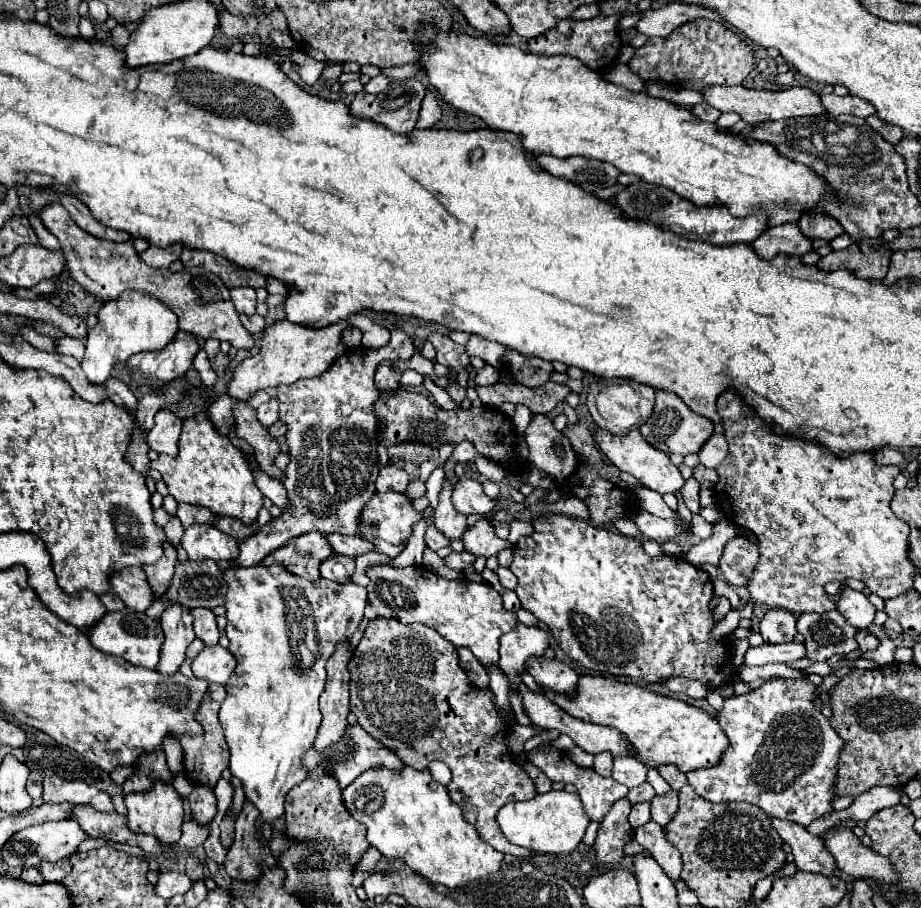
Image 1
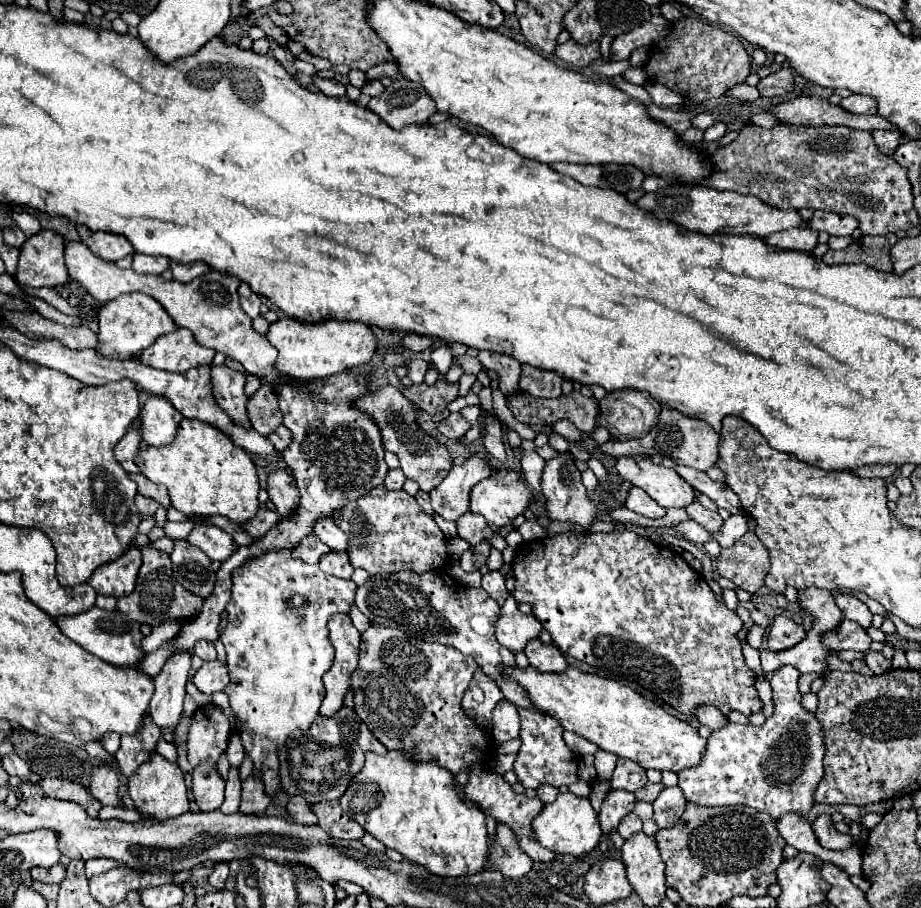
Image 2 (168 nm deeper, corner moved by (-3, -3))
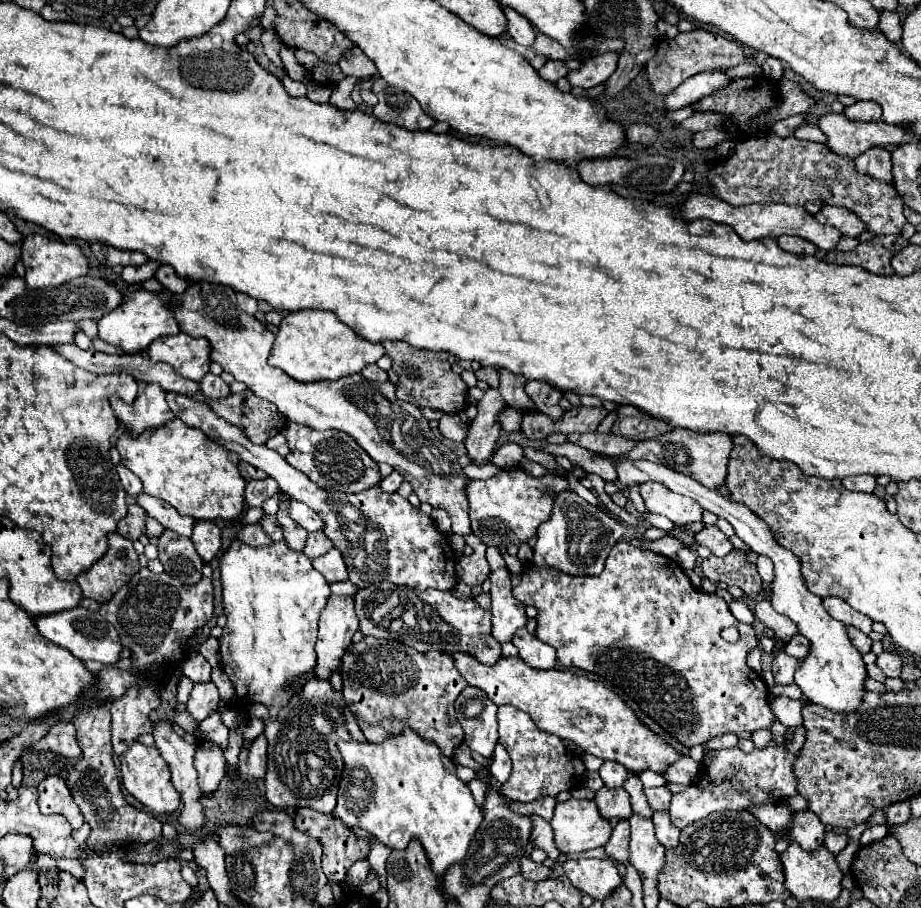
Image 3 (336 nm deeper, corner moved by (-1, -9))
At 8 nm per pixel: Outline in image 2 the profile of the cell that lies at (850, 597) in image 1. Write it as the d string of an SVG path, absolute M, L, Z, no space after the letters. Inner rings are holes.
M839 594L835 598L835 604L843 612L843 618L853 620L853 622L857 622L863 628L871 626L871 612L869 612L869 608L861 600L857 600L855 596L851 596L851 594Z

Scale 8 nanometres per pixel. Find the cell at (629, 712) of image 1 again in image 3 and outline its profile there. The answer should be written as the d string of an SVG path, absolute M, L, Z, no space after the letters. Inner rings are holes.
M453 652L451 656L469 686L481 688L497 706L511 704L517 710L523 710L543 732L571 740L597 758L619 762L635 774L643 770L663 774L669 764L681 758L669 744L643 726L617 694L587 676L575 676L573 672L555 668L537 670L527 666L519 656L501 656L491 666L477 662L465 652Z

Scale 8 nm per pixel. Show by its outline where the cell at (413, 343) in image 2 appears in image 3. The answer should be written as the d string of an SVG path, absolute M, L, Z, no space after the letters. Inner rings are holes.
M381 342L385 346L387 356L393 360L393 370L399 374L397 382L397 398L417 408L433 408L445 414L459 414L467 406L467 384L459 374L451 370L447 362L447 352L429 352L417 350L405 342Z

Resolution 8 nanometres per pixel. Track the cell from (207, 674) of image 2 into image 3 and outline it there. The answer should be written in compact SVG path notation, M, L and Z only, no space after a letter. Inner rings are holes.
M213 682L193 686L191 698L187 702L187 712L193 716L195 722L203 722L211 712L219 706L219 692Z

